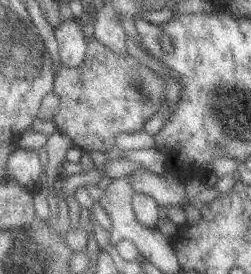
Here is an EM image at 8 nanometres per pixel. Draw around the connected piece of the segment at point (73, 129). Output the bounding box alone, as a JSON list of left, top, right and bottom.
[51,38,166,153]

